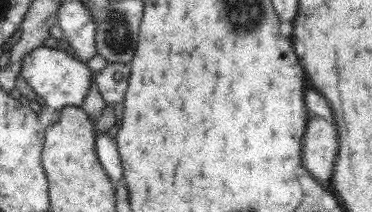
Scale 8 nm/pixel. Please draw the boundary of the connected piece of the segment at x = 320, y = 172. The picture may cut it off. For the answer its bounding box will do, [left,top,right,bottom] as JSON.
[301,115,336,191]

